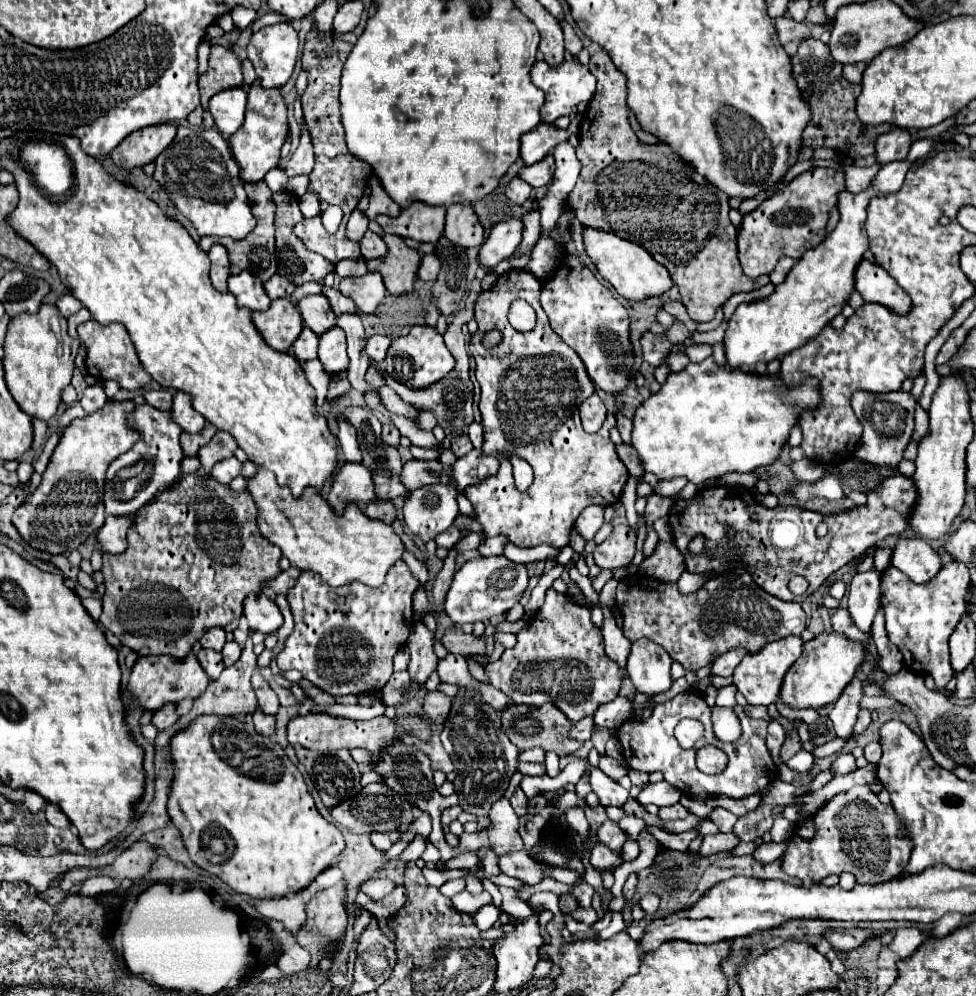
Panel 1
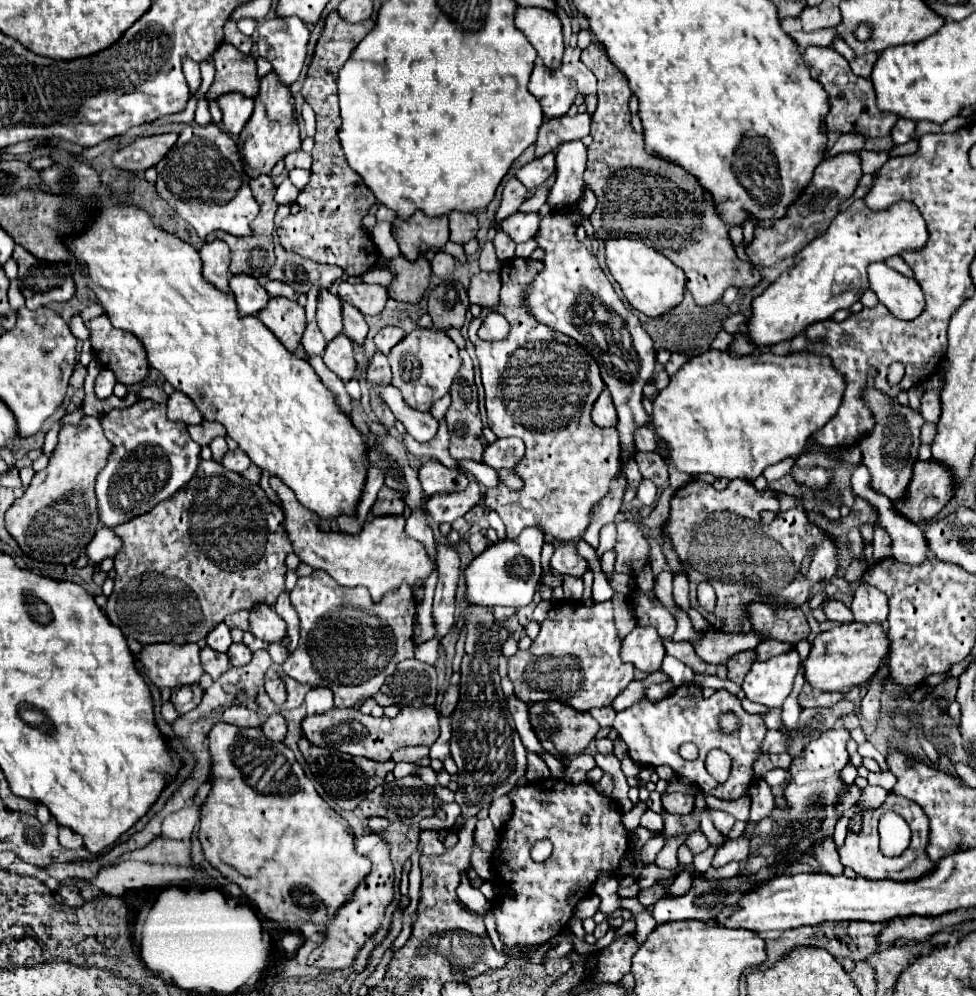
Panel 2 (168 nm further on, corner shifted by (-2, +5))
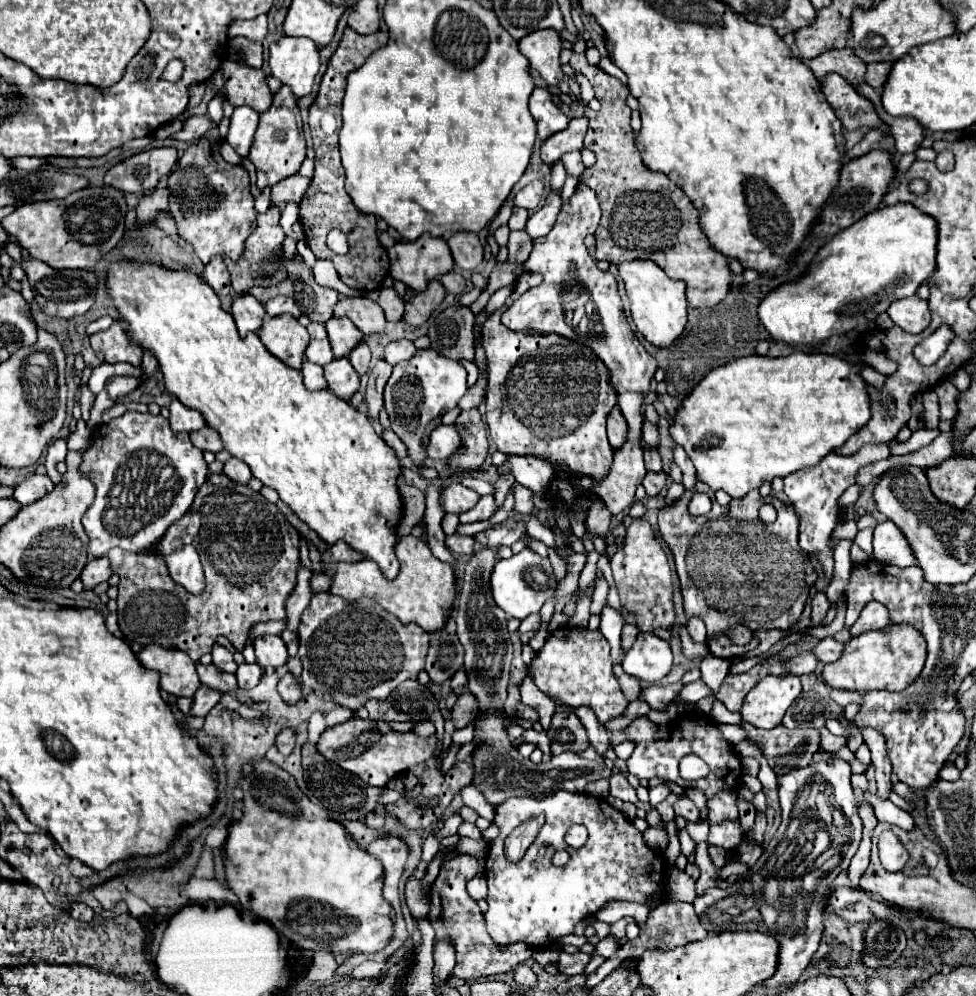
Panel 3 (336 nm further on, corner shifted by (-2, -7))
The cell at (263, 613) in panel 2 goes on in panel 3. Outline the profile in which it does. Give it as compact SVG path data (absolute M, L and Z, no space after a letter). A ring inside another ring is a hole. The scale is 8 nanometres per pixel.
M258 636L254 640L254 650L256 650L256 664L264 670L268 668L280 668L288 660L286 644L280 636Z

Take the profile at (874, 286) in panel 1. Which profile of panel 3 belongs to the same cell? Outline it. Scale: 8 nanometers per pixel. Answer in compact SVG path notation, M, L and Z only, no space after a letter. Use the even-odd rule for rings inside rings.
M918 296L894 302L888 308L888 316L894 320L896 326L900 326L908 334L920 334L930 324L928 302L918 298Z

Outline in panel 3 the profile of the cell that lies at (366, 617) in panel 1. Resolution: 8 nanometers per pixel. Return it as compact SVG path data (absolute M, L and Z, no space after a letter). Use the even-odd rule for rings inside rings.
M328 592L314 594L308 608L302 614L298 626L300 650L298 656L304 664L302 684L312 688L314 692L330 694L340 706L348 706L358 710L364 706L368 698L382 700L390 696L390 692L404 680L416 678L420 670L424 670L426 650L430 646L430 634L416 624L402 624L394 614L386 612L370 598L362 598L356 602L348 602L342 596L334 596Z

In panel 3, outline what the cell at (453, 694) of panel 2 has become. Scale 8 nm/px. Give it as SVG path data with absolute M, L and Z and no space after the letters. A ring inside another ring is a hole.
M466 692L454 704L452 722L456 724L456 728L464 728L474 722L474 716L478 716L478 700L470 696L470 692Z

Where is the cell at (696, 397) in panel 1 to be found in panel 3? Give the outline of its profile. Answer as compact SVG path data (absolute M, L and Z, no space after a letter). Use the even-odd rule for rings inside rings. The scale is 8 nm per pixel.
M792 352L788 356L780 356L780 358L770 358L770 356L746 356L742 360L734 360L730 364L724 364L722 368L714 368L714 372L710 372L710 376L706 376L692 392L690 396L686 396L684 404L680 406L680 410L674 416L674 424L670 426L670 434L674 438L676 444L682 444L686 454L690 456L690 460L696 466L696 476L698 480L706 482L712 490L724 490L728 492L732 498L742 498L746 496L750 490L756 490L762 486L762 482L772 482L776 476L784 478L792 472L804 470L804 468L812 468L816 466L826 454L830 454L832 450L840 448L852 434L856 434L862 426L868 424L870 420L870 394L866 390L866 382L860 376L860 364L850 364L838 356L830 356L830 354L804 354L804 352Z

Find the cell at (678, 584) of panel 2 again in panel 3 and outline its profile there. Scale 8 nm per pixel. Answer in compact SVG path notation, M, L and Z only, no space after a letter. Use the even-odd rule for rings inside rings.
M694 616L688 620L688 632L690 632L694 642L706 642L706 626L700 618Z

